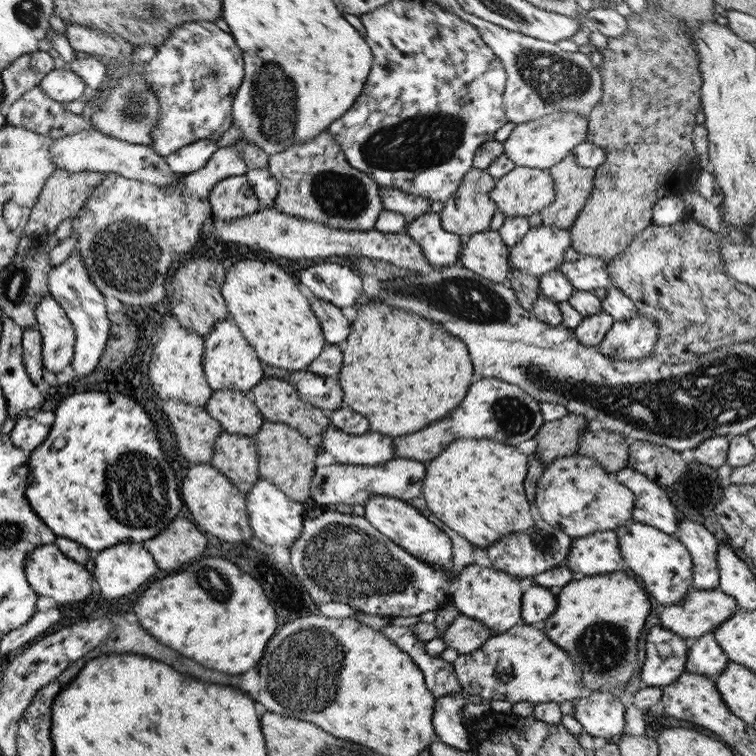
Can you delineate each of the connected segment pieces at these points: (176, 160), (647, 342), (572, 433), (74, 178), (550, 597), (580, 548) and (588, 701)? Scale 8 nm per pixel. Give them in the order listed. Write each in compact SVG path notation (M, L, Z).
M201 139L178 148L164 159L172 171L183 175L205 166L209 157L217 149L217 141Z
M636 315L629 320L613 321L598 345L603 356L617 360L637 360L651 354L657 342L655 321L650 316Z
M568 412L554 421L544 421L532 436L536 457L544 468L558 457L576 452L580 434L594 425L580 414Z
M55 168L43 183L38 200L31 208L28 220L25 224L21 236L33 238L40 234L49 234L55 227L59 226L63 220L75 217L85 205L92 190L106 177L106 173L97 171L67 172L63 169Z
M531 585L521 595L520 620L521 623L540 626L555 610L555 591L543 586Z
M611 530L572 537L565 565L571 572L587 576L626 569L619 554L616 534Z
M593 692L587 698L574 702L573 719L582 731L591 736L601 736L608 741L616 740L625 724L625 709L620 700L609 692Z

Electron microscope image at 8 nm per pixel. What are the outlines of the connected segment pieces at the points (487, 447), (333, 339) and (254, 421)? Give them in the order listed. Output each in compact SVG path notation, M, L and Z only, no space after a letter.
M458 438L444 446L435 458L424 462L425 478L420 495L427 508L453 532L472 545L487 548L491 543L512 532L526 531L534 525L530 489L525 483L528 456L519 452L517 445L503 444L493 439Z
M298 283L298 289L309 301L312 311L319 321L325 344L342 345L351 327L349 320L341 315L341 311L339 311L340 308L337 308L331 302L315 298L313 294L309 292L309 289L301 283Z
M214 389L203 407L229 434L255 435L264 421L250 396L236 390Z

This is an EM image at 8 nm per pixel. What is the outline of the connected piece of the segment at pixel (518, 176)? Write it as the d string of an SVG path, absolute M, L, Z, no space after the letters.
M514 166L494 179L489 191L495 209L505 217L529 217L549 206L555 198L549 171Z

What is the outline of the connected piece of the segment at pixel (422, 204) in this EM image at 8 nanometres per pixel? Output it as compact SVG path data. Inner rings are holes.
M386 185L378 186L378 192L383 209L408 219L421 216L430 210L431 201L429 199L403 193L403 191Z

